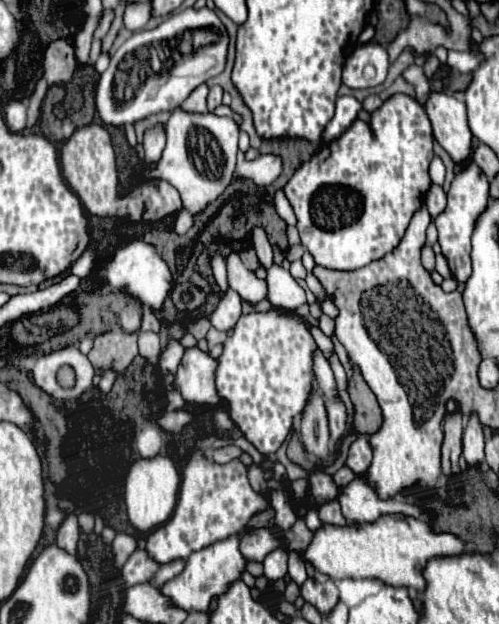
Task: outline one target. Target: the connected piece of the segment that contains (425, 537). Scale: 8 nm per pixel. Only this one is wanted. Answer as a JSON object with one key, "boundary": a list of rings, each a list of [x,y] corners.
{"boundary":[[[385,514],[371,524],[357,526],[321,526],[309,548],[303,552],[303,560],[309,562],[317,572],[333,578],[377,578],[391,586],[413,586],[419,594],[425,588],[421,576],[429,558],[453,556],[463,552],[463,542],[451,534],[433,534],[429,524],[403,514]]]}

